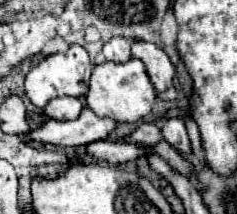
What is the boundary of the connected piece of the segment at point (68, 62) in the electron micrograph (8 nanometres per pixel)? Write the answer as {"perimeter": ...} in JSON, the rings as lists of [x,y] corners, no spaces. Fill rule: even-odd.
{"perimeter":[[[69,46],[69,50],[65,54],[51,54],[45,56],[39,64],[35,64],[27,76],[25,76],[25,94],[29,96],[29,100],[43,108],[49,100],[59,98],[59,96],[85,96],[89,90],[89,76],[93,72],[93,64],[89,60],[89,54],[85,52],[83,46]]]}

